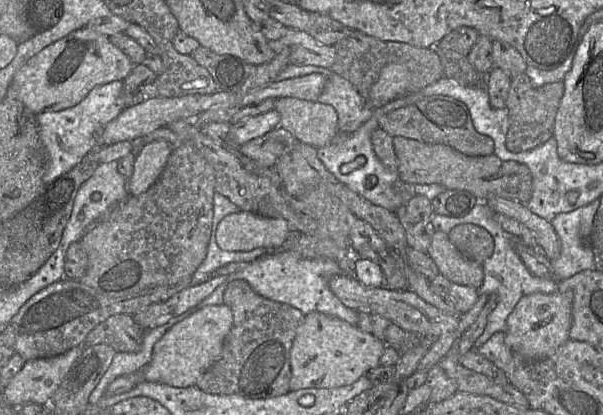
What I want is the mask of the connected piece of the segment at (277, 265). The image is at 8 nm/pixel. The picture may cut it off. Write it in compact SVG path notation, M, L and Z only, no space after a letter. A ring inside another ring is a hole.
M279 250L275 253L269 254L268 256L258 258L247 265L244 269L228 275L227 280L218 286L212 294L205 298L202 302L186 312L178 316L174 316L168 322L167 329L169 330L192 313L206 306L224 304L223 295L228 284L237 279L246 281L250 287L262 297L288 304L301 311L303 315L307 315L312 312L320 312L343 320L352 326L356 326L358 323L358 312L346 307L333 294L328 285L330 277L339 275L342 275L341 269L330 259L305 259L296 252Z

